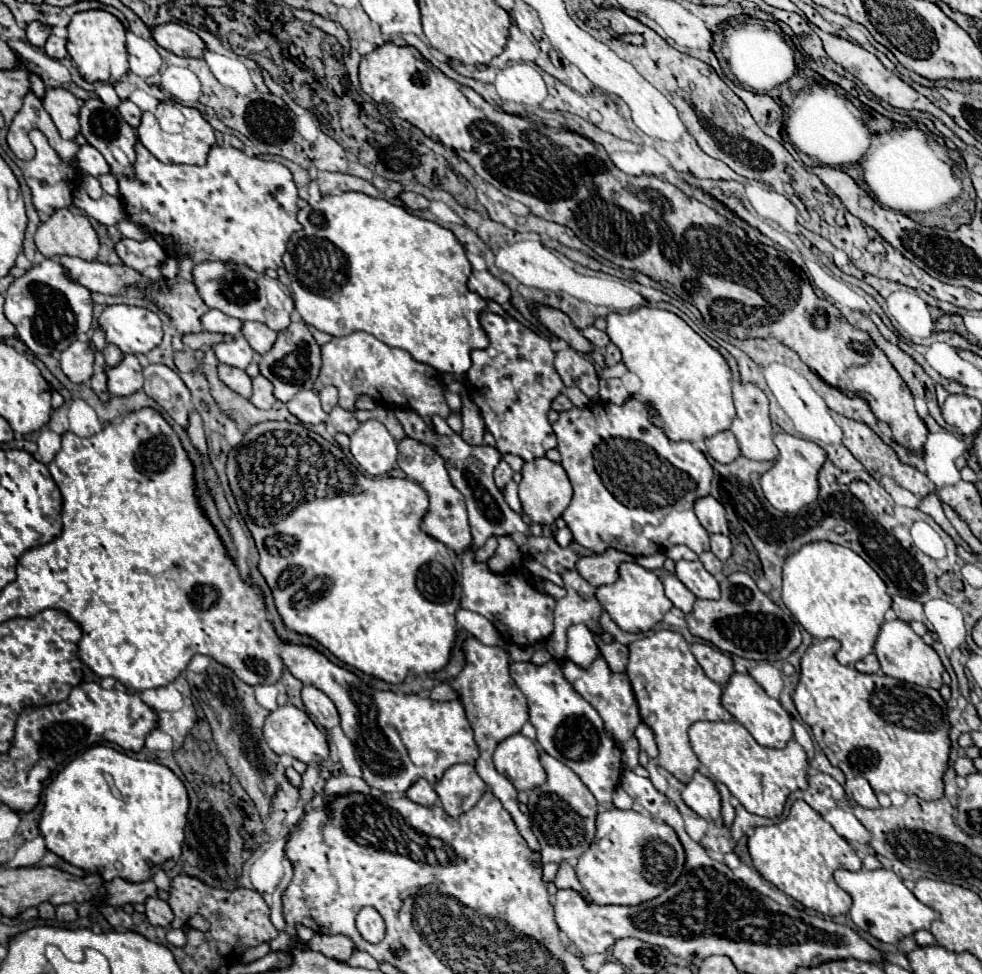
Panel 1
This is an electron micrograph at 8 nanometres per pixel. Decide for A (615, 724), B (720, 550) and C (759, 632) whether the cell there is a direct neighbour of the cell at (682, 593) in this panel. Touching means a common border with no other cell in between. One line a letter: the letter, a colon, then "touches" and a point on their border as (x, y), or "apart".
A: apart
B: apart
C: touches (693, 608)

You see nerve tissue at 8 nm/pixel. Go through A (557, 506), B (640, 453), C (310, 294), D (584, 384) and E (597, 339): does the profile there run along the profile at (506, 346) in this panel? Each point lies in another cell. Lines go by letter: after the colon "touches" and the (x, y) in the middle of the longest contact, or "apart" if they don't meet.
A: touches (533, 458)
B: touches (555, 434)
C: touches (479, 348)
D: touches (557, 371)
E: apart

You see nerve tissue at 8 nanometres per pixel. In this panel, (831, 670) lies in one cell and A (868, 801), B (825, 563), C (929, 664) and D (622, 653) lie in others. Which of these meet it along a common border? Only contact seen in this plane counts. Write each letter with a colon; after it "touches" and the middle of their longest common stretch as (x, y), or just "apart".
A: touches (867, 781)
B: touches (837, 650)
C: touches (909, 682)
D: apart

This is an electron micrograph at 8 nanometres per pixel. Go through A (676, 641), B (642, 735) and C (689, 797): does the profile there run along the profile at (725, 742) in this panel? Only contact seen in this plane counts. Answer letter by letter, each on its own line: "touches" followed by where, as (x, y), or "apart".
A: touches (689, 740)
B: apart
C: touches (710, 776)

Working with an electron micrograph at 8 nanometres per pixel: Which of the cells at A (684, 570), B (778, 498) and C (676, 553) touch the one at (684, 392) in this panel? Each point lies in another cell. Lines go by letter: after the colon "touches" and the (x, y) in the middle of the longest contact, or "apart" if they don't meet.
A: apart
B: apart
C: apart

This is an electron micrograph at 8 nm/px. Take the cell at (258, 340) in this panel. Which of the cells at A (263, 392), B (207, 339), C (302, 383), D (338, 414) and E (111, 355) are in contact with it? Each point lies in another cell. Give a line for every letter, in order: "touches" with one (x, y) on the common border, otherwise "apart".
A: apart
B: apart
C: touches (271, 346)
D: apart
E: apart

